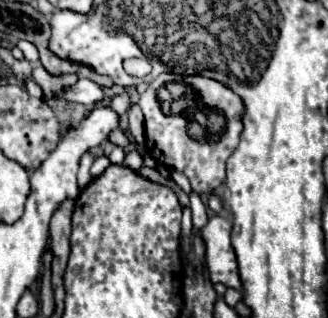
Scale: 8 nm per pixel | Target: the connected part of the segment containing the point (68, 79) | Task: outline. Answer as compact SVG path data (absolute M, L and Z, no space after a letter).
M39 65L39 67L35 67L33 71L31 71L31 75L33 75L33 79L35 79L35 83L43 89L43 95L45 95L45 99L47 97L53 97L53 95L57 95L63 87L67 87L67 85L73 85L75 81L78 80L77 75L75 73L63 73L63 75L51 75L43 65Z

